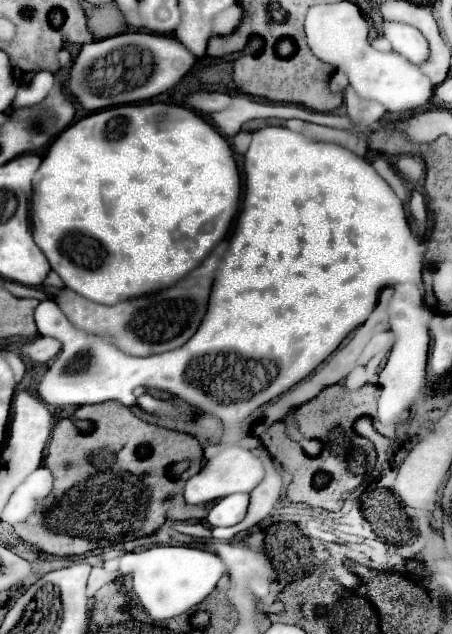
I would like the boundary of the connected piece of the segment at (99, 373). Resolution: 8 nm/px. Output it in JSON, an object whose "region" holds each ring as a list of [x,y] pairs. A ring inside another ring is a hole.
{"region":[[[266,126],[262,130],[256,130],[252,136],[250,148],[244,154],[244,174],[244,208],[236,220],[232,238],[228,240],[228,252],[216,270],[208,300],[208,312],[204,314],[196,336],[192,336],[192,340],[188,340],[184,346],[148,358],[132,358],[128,354],[122,354],[106,338],[76,330],[50,298],[40,302],[34,314],[38,332],[42,336],[52,336],[56,340],[60,336],[66,340],[64,346],[68,346],[70,350],[78,350],[78,354],[68,354],[68,348],[62,348],[54,364],[36,384],[36,392],[44,402],[52,406],[84,406],[86,382],[120,382],[116,384],[116,392],[120,394],[132,394],[138,386],[154,388],[168,392],[188,402],[190,406],[196,406],[200,412],[220,418],[224,426],[224,434],[220,438],[222,450],[214,458],[210,458],[200,468],[200,472],[194,474],[184,486],[184,500],[194,506],[216,502],[236,492],[252,492],[264,478],[264,466],[252,452],[240,452],[240,456],[234,454],[234,450],[240,448],[240,436],[244,436],[242,420],[246,420],[258,406],[292,388],[296,382],[306,378],[318,364],[322,364],[338,348],[338,344],[346,338],[350,330],[366,322],[366,318],[378,304],[378,292],[382,292],[386,286],[412,284],[412,280],[422,280],[420,272],[424,242],[410,232],[400,198],[364,158],[352,154],[338,144],[314,142],[288,128]],[[230,352],[240,354],[246,362],[252,362],[254,374],[262,370],[266,374],[264,382],[252,380],[250,398],[232,404],[220,404],[202,390],[184,390],[184,372],[190,360],[208,354]],[[78,356],[84,358],[88,380],[82,378],[82,364],[78,364]]]}

